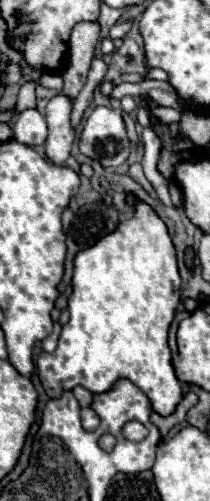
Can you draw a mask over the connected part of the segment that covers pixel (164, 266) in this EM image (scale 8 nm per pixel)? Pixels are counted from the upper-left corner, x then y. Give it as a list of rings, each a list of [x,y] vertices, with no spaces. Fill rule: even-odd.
[[[133,192],[127,194],[127,204],[133,206],[131,218],[121,220],[115,232],[103,236],[103,240],[97,240],[91,248],[77,252],[73,260],[73,294],[69,298],[71,318],[61,330],[55,352],[37,358],[37,374],[49,398],[59,398],[65,390],[75,386],[83,386],[93,394],[99,394],[109,390],[117,378],[127,378],[145,392],[155,412],[167,416],[183,398],[167,340],[175,308],[181,302],[177,254],[167,224],[159,218],[155,208],[139,200]]]

